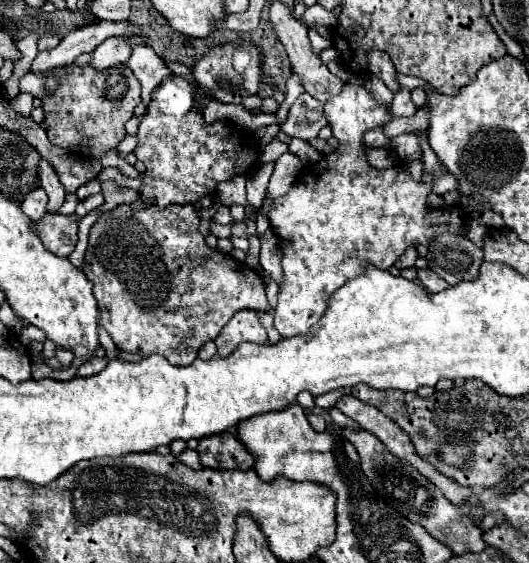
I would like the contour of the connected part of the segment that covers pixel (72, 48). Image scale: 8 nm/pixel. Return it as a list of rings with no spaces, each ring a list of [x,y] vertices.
[[[95,22],[83,28],[69,32],[59,46],[39,52],[32,62],[30,71],[47,71],[63,64],[73,62],[83,52],[93,52],[105,38],[123,36],[123,34],[141,34],[141,28],[131,22]]]

